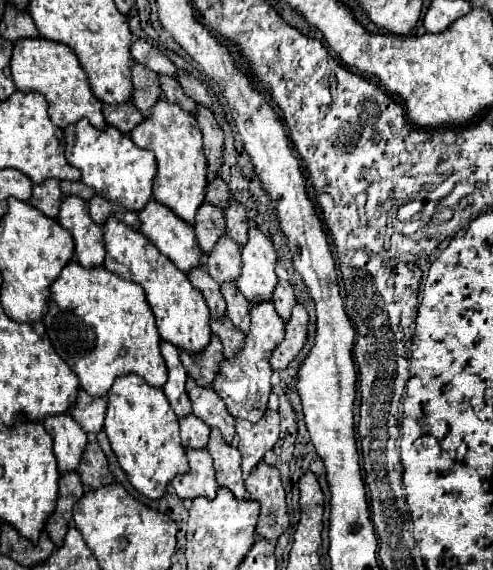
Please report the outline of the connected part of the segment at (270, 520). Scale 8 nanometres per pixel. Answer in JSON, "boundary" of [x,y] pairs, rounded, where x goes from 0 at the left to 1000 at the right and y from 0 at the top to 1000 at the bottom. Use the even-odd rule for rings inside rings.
{"boundary":[[[527,809],[527,816],[519,816],[519,823],[499,837],[499,861],[507,875],[527,879],[531,886],[519,935],[544,949],[560,949],[588,921],[576,875],[580,865],[564,823]]]}

